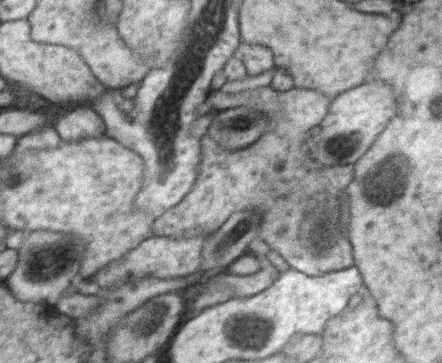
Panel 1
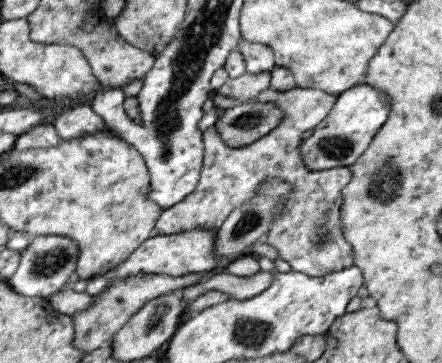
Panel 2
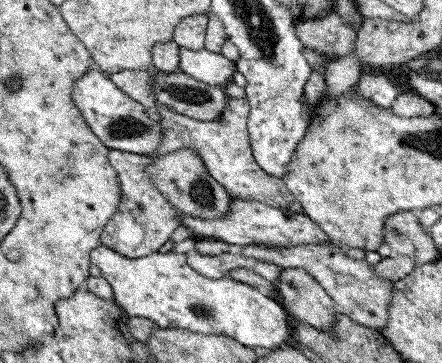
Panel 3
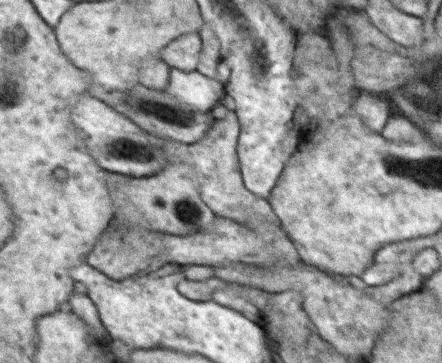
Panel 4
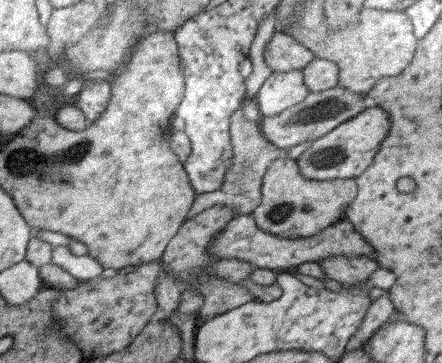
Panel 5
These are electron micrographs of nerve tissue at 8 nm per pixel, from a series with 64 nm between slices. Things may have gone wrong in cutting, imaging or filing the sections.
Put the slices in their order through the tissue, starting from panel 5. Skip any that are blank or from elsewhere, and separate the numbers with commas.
5, 4, 3, 2, 1

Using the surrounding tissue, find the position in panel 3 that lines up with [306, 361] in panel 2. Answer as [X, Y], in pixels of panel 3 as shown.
[152, 340]

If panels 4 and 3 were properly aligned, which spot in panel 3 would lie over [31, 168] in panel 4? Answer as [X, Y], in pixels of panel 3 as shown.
[42, 150]

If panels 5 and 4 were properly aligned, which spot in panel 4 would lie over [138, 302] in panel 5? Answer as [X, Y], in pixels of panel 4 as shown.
[321, 306]

